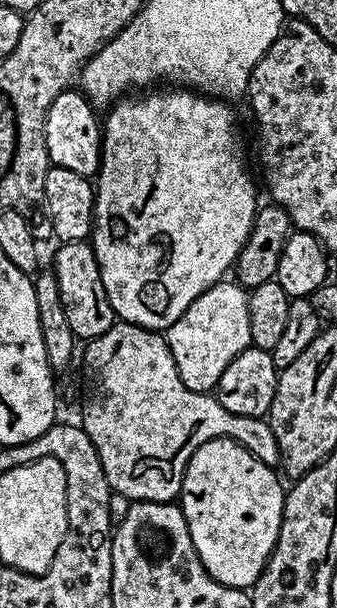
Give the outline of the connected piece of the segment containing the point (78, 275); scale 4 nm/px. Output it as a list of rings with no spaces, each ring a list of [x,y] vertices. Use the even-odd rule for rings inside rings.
[[[89,241],[64,242],[57,248],[59,250],[54,254],[52,273],[56,276],[60,300],[64,303],[64,313],[68,316],[68,324],[72,324],[75,339],[89,340],[108,332],[108,328],[115,324],[116,315],[100,280],[100,268],[96,264],[93,245]]]

